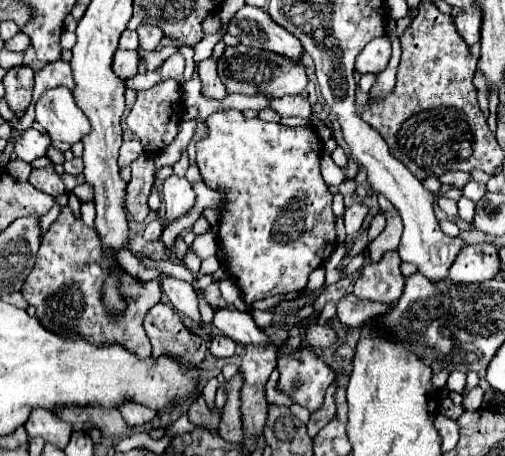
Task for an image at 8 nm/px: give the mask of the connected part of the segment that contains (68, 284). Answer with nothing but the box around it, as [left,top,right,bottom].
[22,206,160,358]

